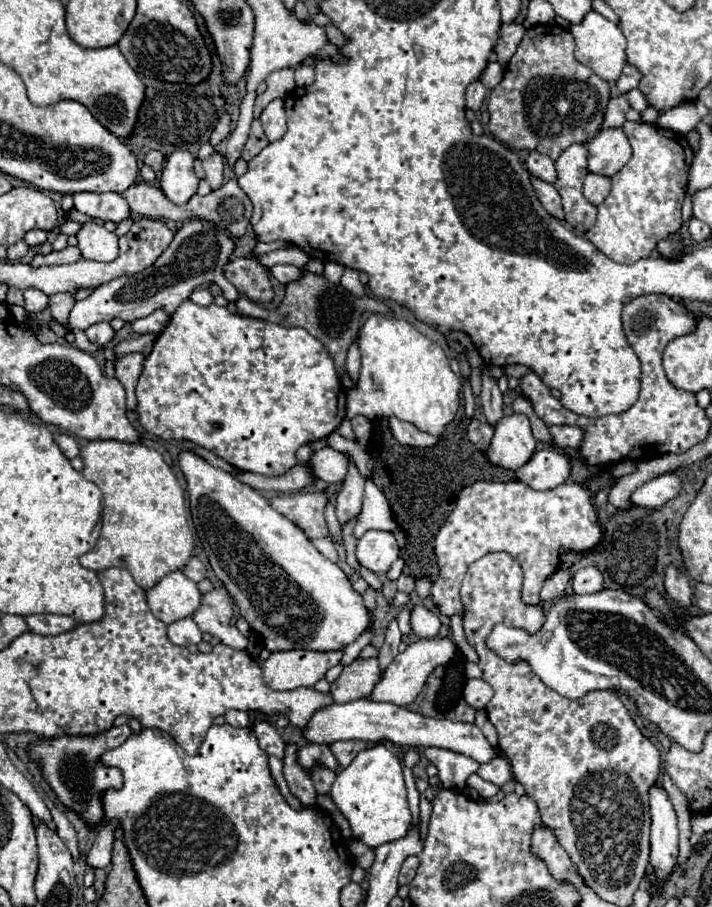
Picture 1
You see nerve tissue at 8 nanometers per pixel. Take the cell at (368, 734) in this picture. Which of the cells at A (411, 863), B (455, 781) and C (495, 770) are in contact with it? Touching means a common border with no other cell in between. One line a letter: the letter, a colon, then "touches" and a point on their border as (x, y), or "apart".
A: apart
B: touches (454, 751)
C: touches (489, 761)

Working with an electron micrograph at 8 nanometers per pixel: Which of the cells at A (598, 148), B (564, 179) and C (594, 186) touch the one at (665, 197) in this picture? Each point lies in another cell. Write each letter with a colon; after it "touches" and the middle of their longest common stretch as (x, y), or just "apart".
A: touches (631, 150)
B: touches (595, 221)
C: touches (608, 194)

